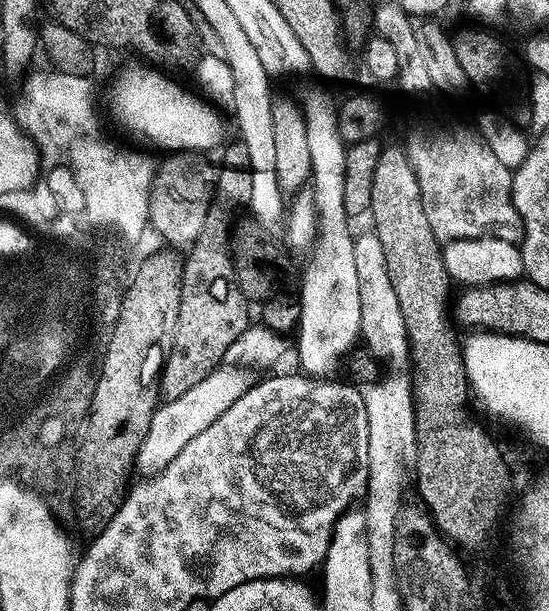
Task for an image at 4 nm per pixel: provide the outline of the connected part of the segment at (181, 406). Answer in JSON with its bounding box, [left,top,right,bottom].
[136,365,251,477]

